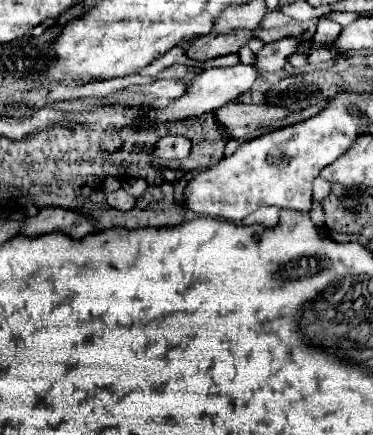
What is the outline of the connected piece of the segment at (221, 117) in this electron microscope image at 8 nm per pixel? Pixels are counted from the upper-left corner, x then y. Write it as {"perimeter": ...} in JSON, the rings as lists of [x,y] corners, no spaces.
{"perimeter":[[[225,104],[219,110],[215,110],[215,120],[227,140],[239,140],[245,138],[247,134],[267,126],[273,120],[285,118],[287,112],[285,108],[271,108],[265,104]]]}

